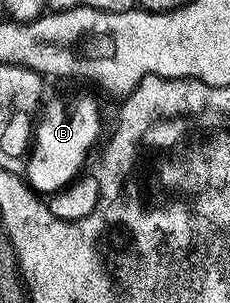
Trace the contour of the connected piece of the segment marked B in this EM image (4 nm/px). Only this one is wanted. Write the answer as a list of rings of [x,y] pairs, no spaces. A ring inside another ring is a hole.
[[[79,94],[67,100],[55,98],[44,103],[34,127],[30,152],[23,174],[30,189],[41,196],[51,196],[80,175],[91,148],[101,132],[101,114],[96,100]]]

